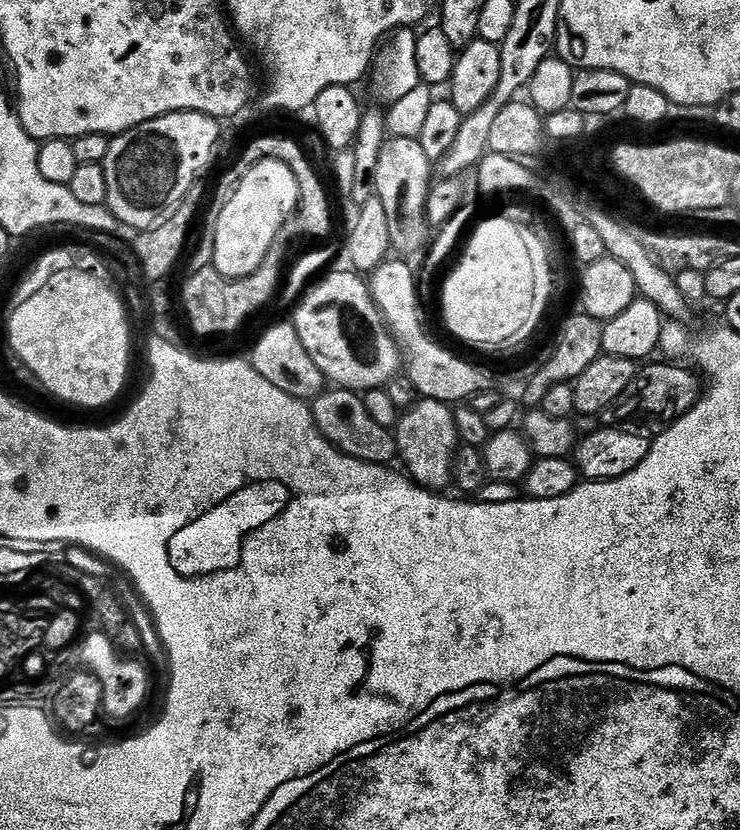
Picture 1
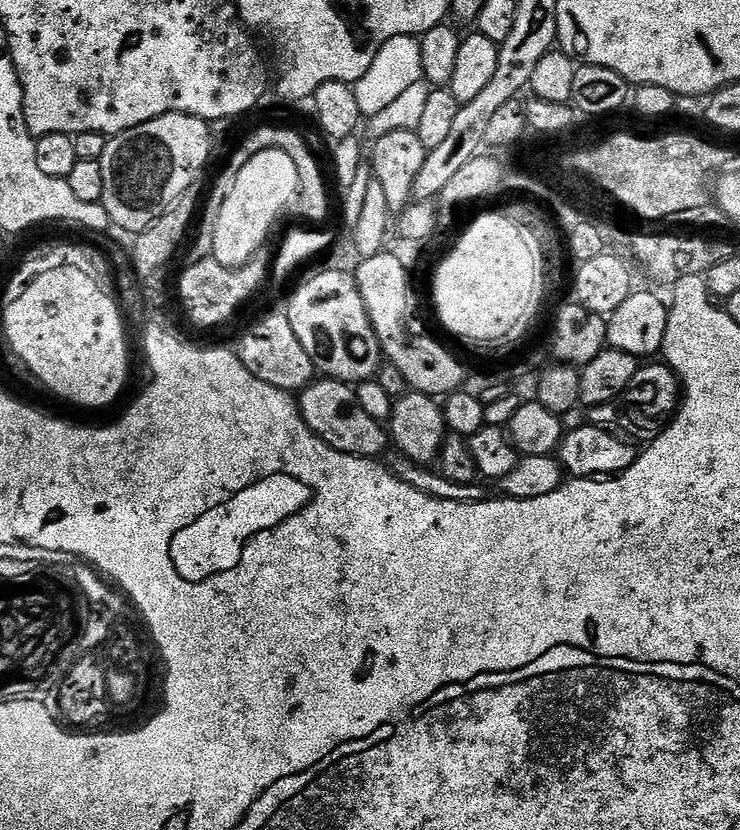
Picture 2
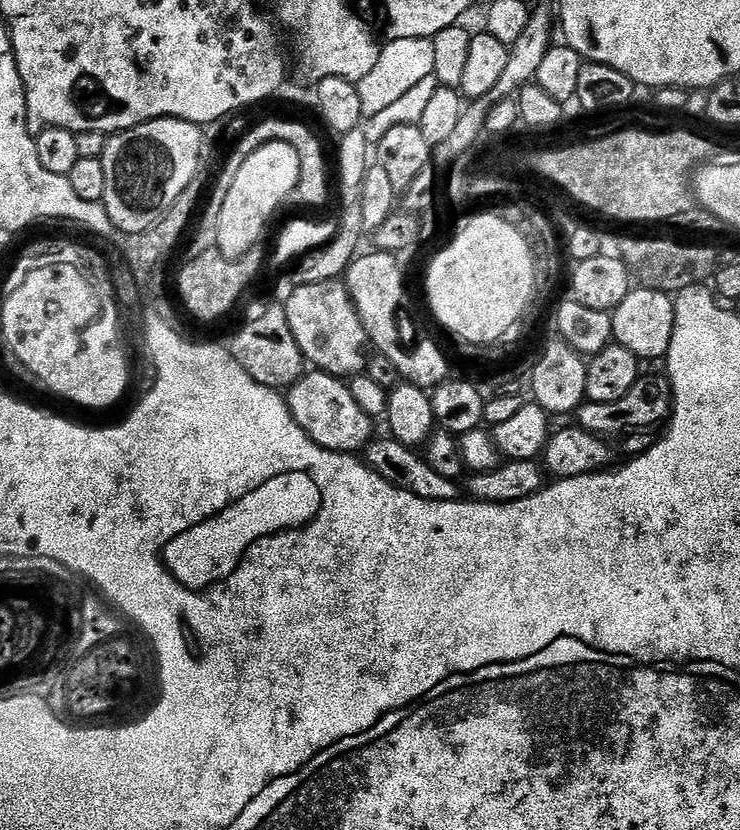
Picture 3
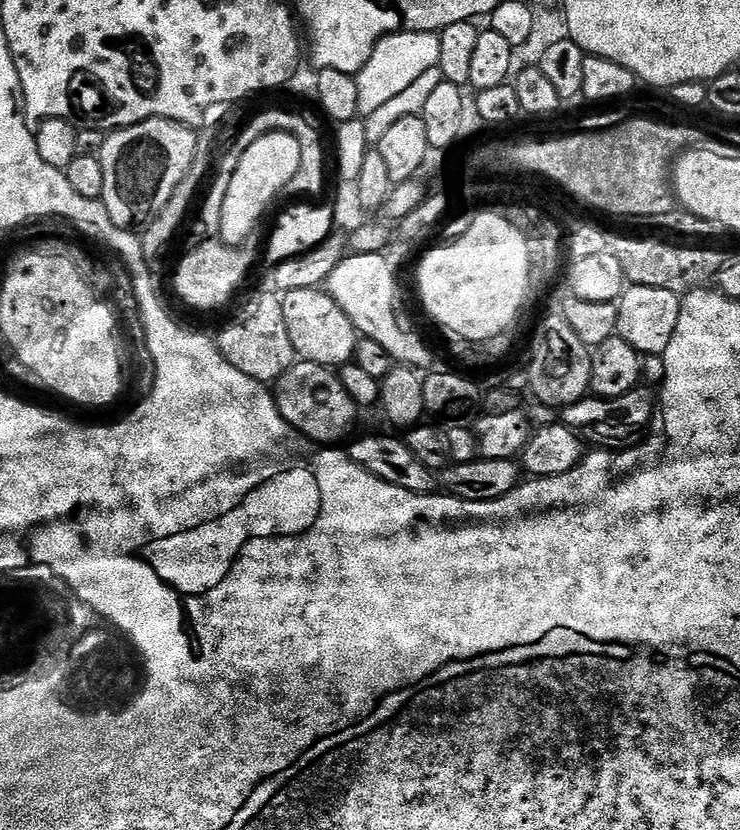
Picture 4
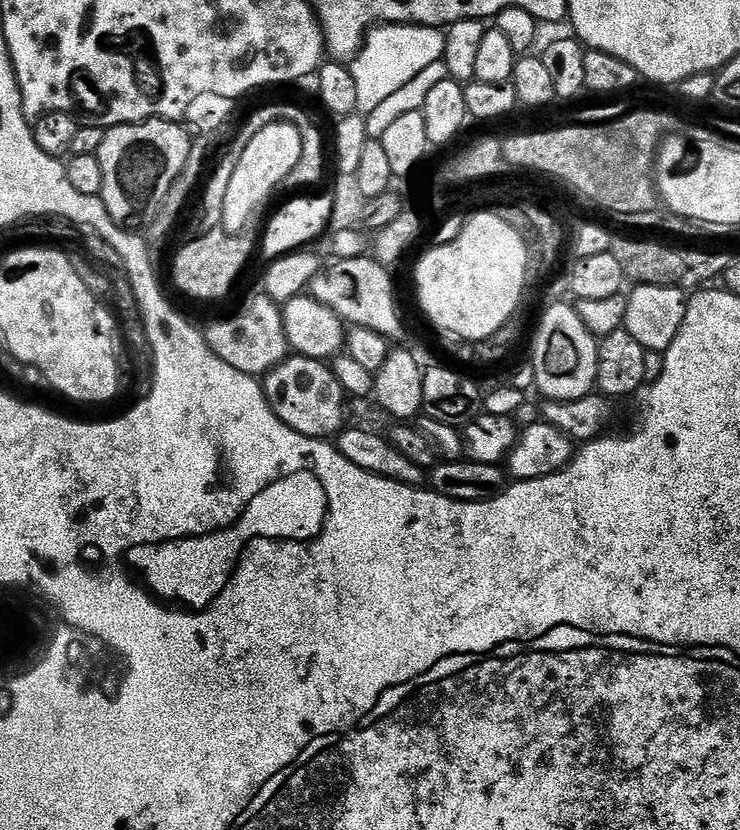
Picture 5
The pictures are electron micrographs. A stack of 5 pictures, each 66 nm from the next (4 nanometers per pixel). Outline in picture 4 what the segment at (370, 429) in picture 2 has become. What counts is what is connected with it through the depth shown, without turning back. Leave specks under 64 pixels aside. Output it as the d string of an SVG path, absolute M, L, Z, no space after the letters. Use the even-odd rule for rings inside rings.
M300 360L292 365L282 378L278 378L271 389L278 414L290 427L306 440L320 446L336 446L348 436L348 431L356 424L357 404L346 394L339 375L331 368L323 368L309 360Z

